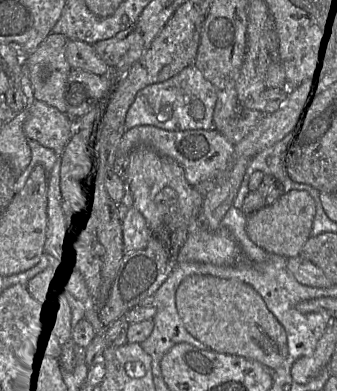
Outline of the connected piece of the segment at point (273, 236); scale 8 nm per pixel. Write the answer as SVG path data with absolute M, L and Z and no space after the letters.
M304 190L285 192L277 201L266 205L246 218L246 231L249 238L268 253L284 258L301 255L304 244L312 235L316 215L315 199Z

